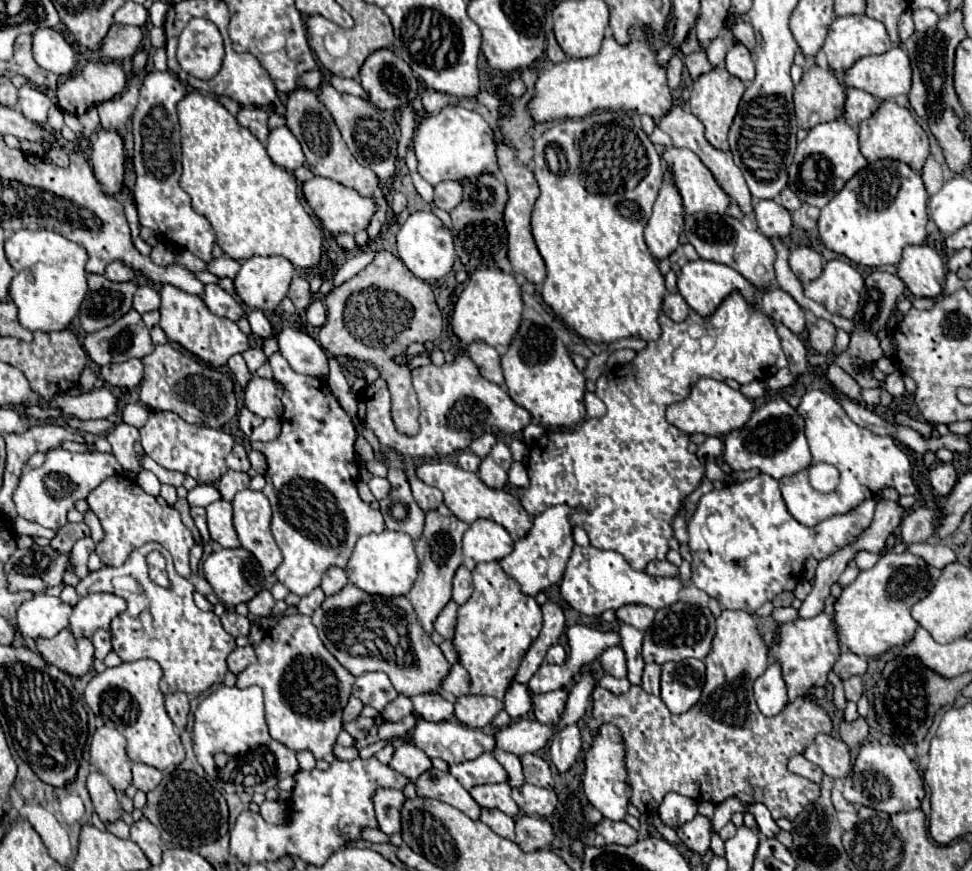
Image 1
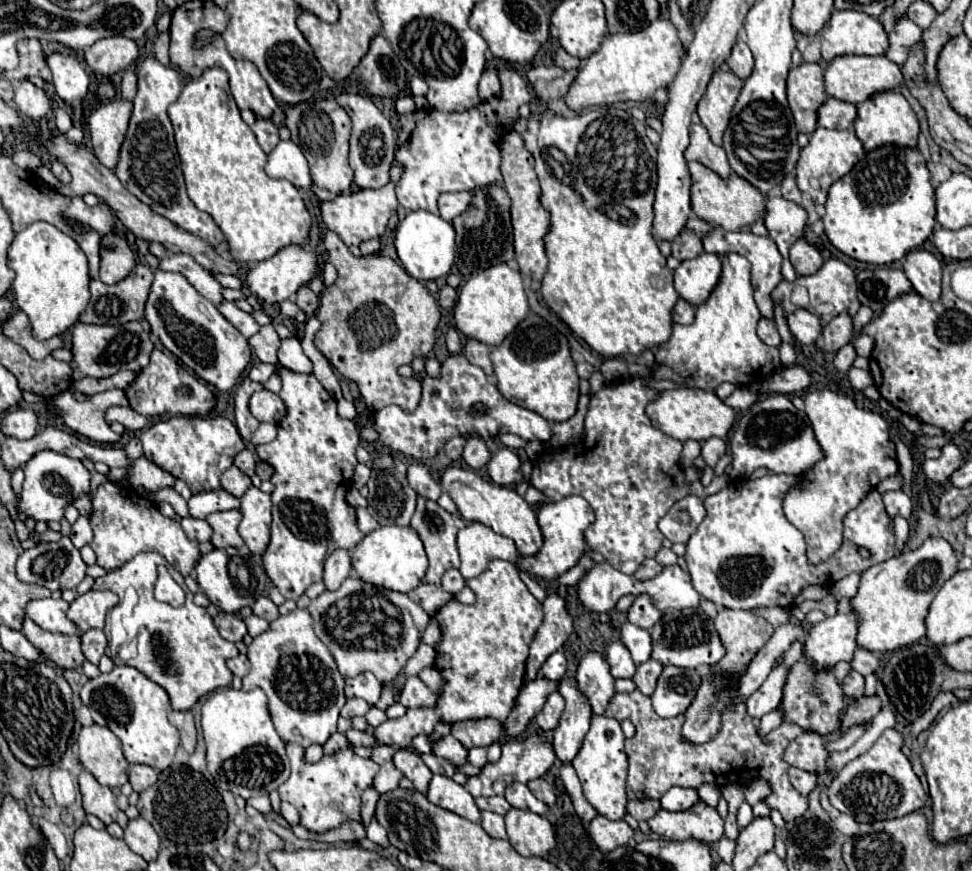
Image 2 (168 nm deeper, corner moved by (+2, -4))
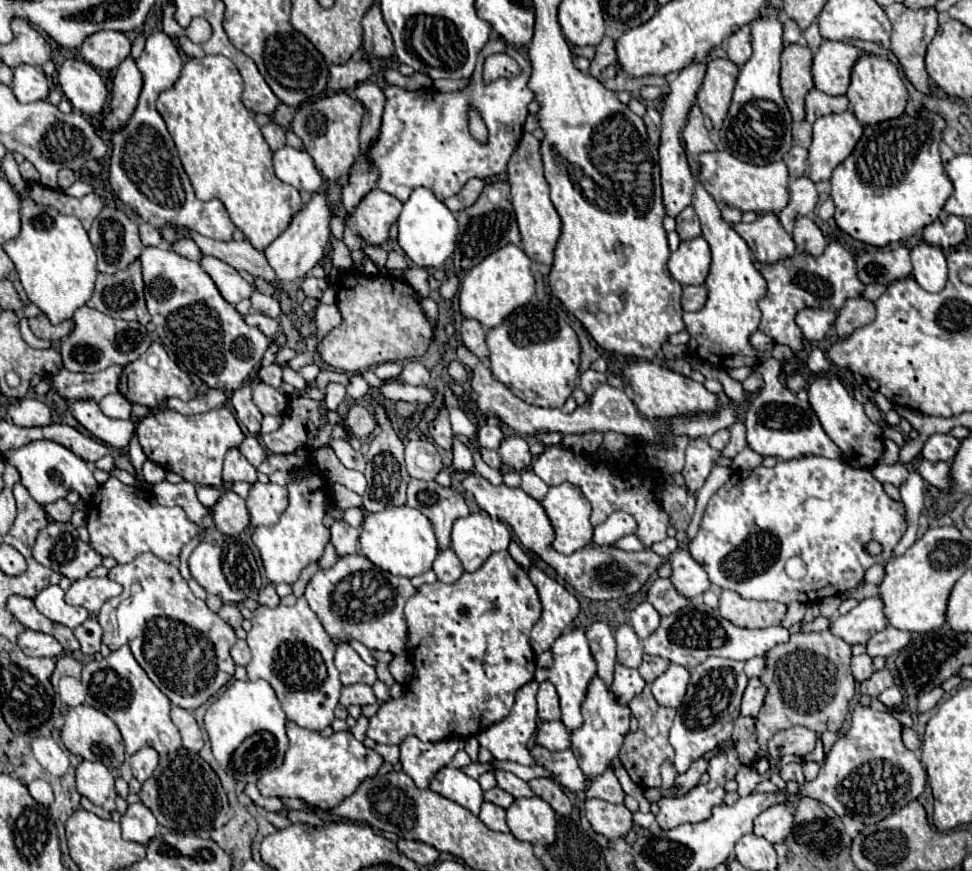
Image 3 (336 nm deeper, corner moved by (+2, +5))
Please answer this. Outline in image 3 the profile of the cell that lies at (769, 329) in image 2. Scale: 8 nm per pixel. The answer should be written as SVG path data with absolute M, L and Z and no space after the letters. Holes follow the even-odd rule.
M830 243L820 257L810 257L808 253L796 253L776 263L760 263L760 273L768 283L768 293L760 301L762 321L758 331L768 335L778 345L788 345L794 353L804 349L802 331L794 321L800 309L820 307L838 313L846 299L860 297L864 293L864 283L858 279L856 261L852 253L848 253L840 243Z

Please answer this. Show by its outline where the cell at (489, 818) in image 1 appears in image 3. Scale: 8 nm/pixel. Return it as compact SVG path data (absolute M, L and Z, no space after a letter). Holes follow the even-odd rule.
M484 803L482 811L480 811L480 821L492 829L492 831L500 831L500 833L508 833L508 825L506 825L506 811L494 803Z

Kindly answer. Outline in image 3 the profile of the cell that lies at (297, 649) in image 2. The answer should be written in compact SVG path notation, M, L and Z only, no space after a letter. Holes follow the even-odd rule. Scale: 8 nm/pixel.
M304 597L292 607L260 605L252 617L250 651L252 661L246 665L250 681L258 677L268 681L290 721L312 731L322 731L332 725L334 707L340 699L340 679L334 667L336 643L318 623L318 617Z

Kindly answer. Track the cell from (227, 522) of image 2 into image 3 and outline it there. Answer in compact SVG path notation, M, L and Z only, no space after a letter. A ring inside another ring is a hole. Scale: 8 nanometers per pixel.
M224 491L214 505L214 525L224 535L240 535L250 525L246 501L234 491Z

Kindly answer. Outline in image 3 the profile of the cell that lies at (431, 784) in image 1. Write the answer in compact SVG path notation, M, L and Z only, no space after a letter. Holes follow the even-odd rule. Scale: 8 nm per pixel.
M444 767L436 773L430 785L432 791L440 793L442 797L466 807L470 813L478 815L480 805L482 805L482 789L476 779L468 777L460 769L454 767Z

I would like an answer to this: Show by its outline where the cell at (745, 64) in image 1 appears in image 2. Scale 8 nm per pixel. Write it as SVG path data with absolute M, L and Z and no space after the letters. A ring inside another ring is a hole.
M738 40L730 52L730 56L726 58L726 64L730 66L730 70L740 78L740 80L746 80L750 74L752 74L752 68L754 68L754 56L750 52L750 48Z

